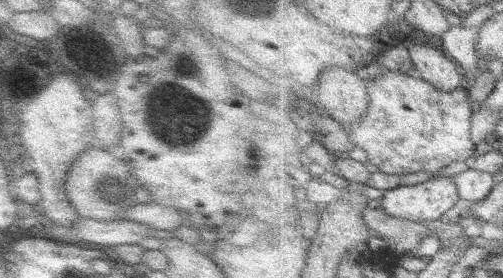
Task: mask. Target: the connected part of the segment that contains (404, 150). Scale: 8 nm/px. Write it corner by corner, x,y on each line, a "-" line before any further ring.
391,71
367,82
371,95
369,110
363,115
362,121
352,123
348,132
358,147
368,153
369,163
379,167
390,175
404,175
426,171
433,178
458,161
468,161
476,157
476,145
472,137
474,120
474,104
467,87
454,91
443,91
432,85
418,73
410,74
403,71

